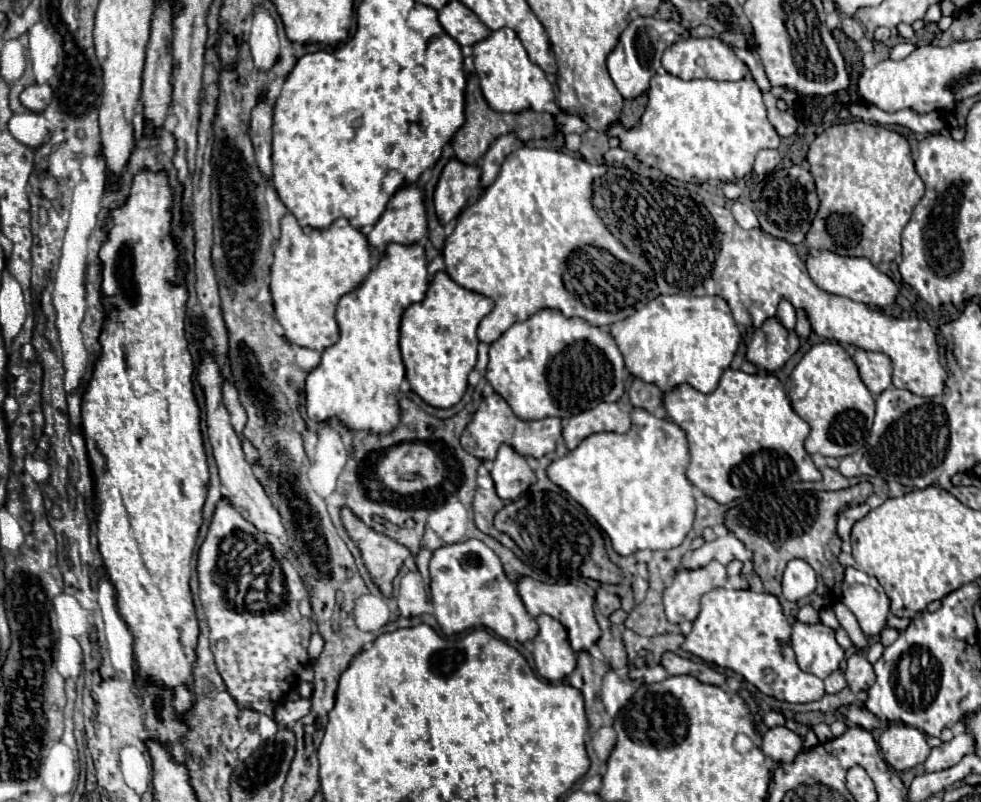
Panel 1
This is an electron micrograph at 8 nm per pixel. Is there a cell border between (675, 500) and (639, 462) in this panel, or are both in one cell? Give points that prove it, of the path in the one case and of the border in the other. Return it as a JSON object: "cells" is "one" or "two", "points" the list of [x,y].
{"cells":"one","points":[[657,479]]}

